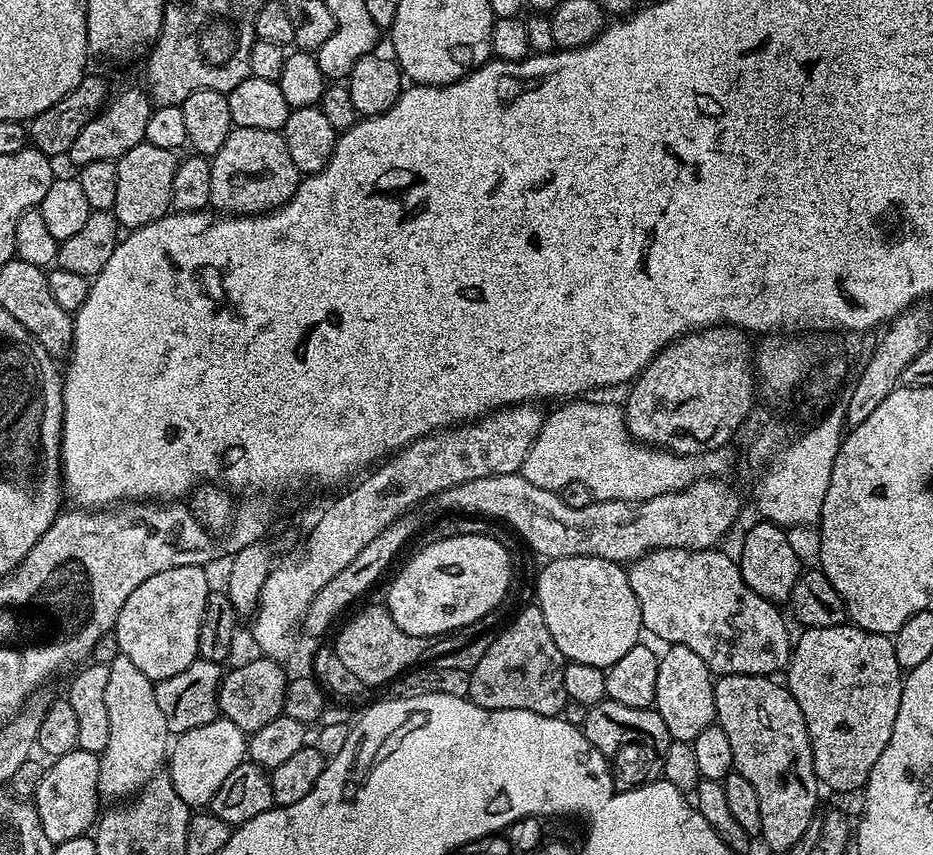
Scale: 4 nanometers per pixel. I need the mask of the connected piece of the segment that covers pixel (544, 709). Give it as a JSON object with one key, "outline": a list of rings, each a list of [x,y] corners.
{"outline":[[[535,602],[529,603],[529,608],[522,609],[507,624],[508,621],[493,635],[493,644],[470,673],[467,699],[483,708],[530,710],[559,717],[569,701],[566,686],[562,686],[566,661],[558,646],[554,646],[554,638],[550,638],[542,610]]]}

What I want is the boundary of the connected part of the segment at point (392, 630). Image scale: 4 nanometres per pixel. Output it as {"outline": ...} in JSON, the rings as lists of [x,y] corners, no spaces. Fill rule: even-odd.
{"outline":[[[387,607],[364,608],[357,616],[352,616],[344,624],[344,629],[336,636],[334,647],[338,658],[364,685],[391,685],[401,674],[417,667],[425,659],[430,644],[427,636],[411,636],[394,622]]]}

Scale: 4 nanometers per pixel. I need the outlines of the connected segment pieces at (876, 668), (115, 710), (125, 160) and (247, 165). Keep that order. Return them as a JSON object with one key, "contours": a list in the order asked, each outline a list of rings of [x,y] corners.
{"contours":[[[[851,622],[825,628],[804,628],[801,633],[794,640],[786,669],[786,687],[794,702],[798,702],[802,718],[806,718],[816,779],[825,789],[859,793],[868,783],[874,762],[878,762],[882,750],[886,750],[886,742],[890,742],[894,718],[898,718],[898,706],[902,702],[904,676],[898,658],[894,658],[893,637],[868,632]]],[[[119,656],[108,664],[106,711],[110,713],[110,742],[100,756],[98,786],[105,801],[131,798],[161,775],[170,752],[170,733],[158,706],[156,684],[130,658]]],[[[147,142],[134,146],[134,150],[126,150],[126,154],[122,154],[122,158],[116,161],[118,190],[114,194],[112,213],[121,229],[141,228],[169,215],[177,163],[176,152],[162,150],[162,146],[154,146]]],[[[233,127],[231,134],[222,142],[222,150],[211,157],[210,163],[210,198],[211,207],[220,214],[234,216],[255,216],[261,212],[273,212],[287,202],[295,194],[302,173],[294,166],[294,158],[290,158],[290,150],[286,150],[286,142],[280,132],[274,130],[254,130],[253,128]]]]}

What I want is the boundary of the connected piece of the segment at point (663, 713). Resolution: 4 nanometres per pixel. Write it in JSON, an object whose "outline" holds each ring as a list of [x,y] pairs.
{"outline":[[[673,644],[660,658],[658,666],[658,686],[656,687],[655,710],[666,722],[666,730],[673,740],[694,741],[706,726],[710,726],[716,719],[716,703],[714,702],[714,674],[690,650],[681,644]]]}

